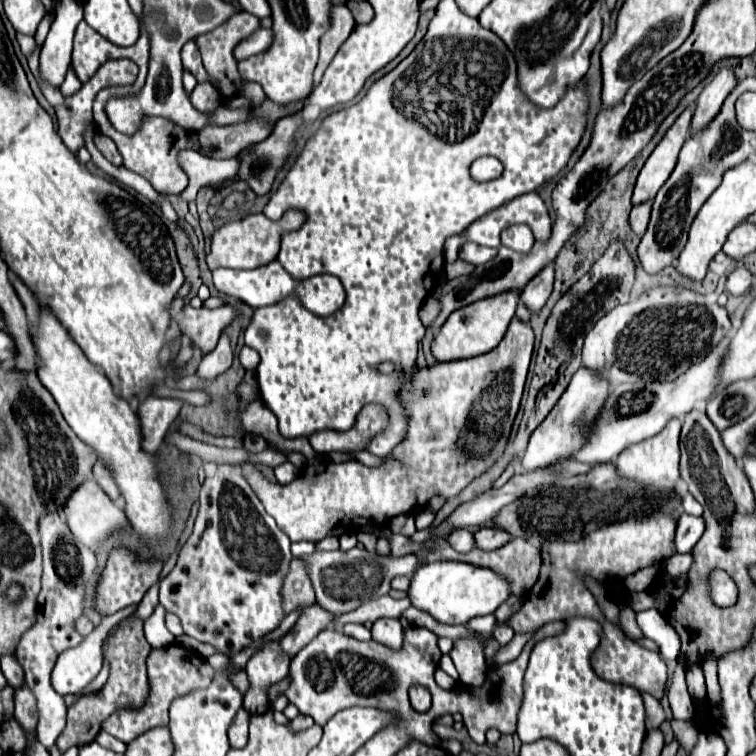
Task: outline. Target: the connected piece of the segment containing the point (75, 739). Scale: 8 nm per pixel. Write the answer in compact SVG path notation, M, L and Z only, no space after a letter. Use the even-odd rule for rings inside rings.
M127 618L119 622L115 634L109 640L109 648L107 648L107 658L109 658L109 668L111 668L109 680L99 692L81 696L73 706L69 706L67 728L57 738L57 748L61 752L69 750L71 746L83 746L83 744L93 742L101 730L101 724L111 714L119 710L139 710L145 704L147 694L149 694L149 678L145 670L145 660L149 652L151 652L151 646L143 636L143 620Z

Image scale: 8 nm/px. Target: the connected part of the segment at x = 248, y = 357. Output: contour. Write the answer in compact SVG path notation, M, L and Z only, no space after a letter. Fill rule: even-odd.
M244 345L243 350L241 350L241 364L245 366L245 370L254 370L259 361L259 354L254 349Z

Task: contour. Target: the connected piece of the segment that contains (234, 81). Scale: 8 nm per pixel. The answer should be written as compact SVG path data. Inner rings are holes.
M239 12L239 14L235 14L231 20L227 20L223 26L215 28L215 30L209 32L209 34L201 34L201 36L197 38L197 42L199 42L199 52L201 52L201 56L203 56L203 66L205 66L207 74L211 76L211 80L217 84L217 90L219 90L219 94L221 94L221 98L223 98L225 102L233 100L235 96L241 96L241 94L243 94L243 88L245 88L245 84L247 84L247 80L243 80L243 76L239 74L237 58L233 56L233 50L235 50L235 46L237 46L239 42L243 42L245 38L249 38L249 36L251 36L253 32L257 32L259 28L261 28L261 22L259 22L257 16L247 14L247 12Z

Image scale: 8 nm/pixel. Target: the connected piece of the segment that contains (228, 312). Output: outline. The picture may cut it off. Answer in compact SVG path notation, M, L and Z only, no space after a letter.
M187 304L185 306L185 320L179 326L181 326L181 332L193 340L197 350L207 354L217 346L219 334L229 324L233 324L239 316L241 316L241 312L229 304L215 308L215 310L193 308Z

